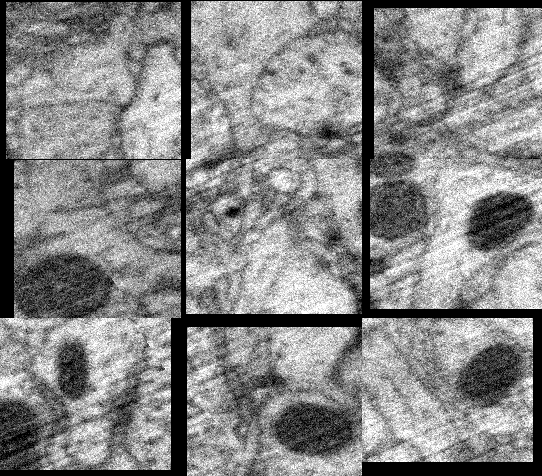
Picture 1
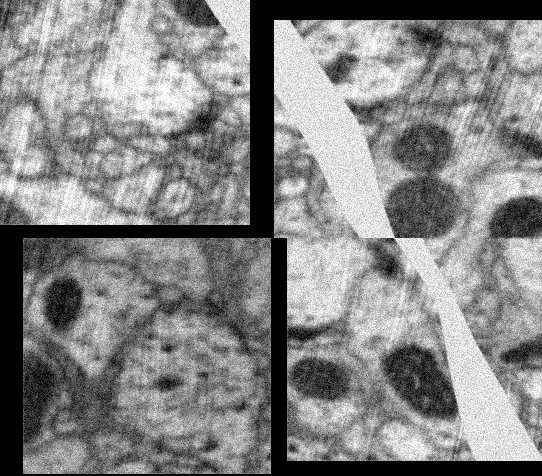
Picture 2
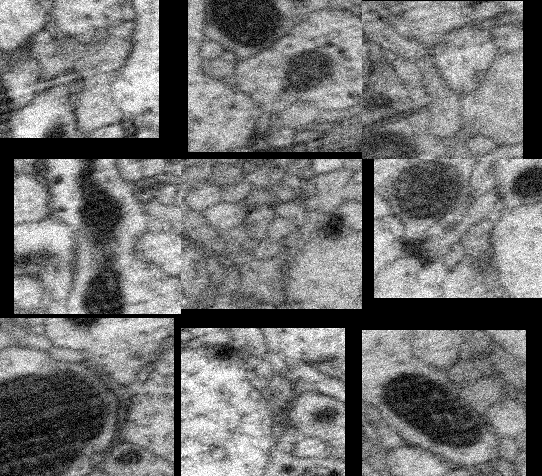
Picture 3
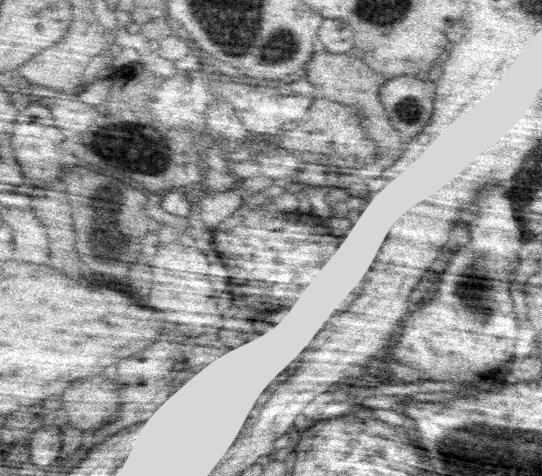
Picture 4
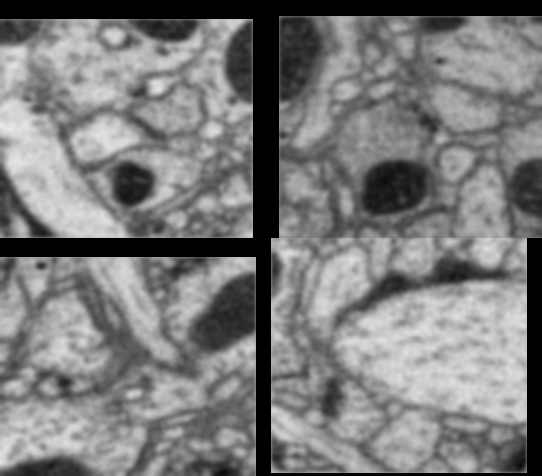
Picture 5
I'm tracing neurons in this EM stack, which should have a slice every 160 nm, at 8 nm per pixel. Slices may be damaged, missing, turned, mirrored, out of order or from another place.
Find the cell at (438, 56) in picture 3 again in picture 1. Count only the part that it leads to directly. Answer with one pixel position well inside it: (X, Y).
(490, 39)

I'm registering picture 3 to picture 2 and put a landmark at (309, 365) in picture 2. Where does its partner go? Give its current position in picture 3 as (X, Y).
(316, 405)

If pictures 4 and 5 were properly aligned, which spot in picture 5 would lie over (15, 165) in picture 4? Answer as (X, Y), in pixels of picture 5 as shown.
(505, 207)

